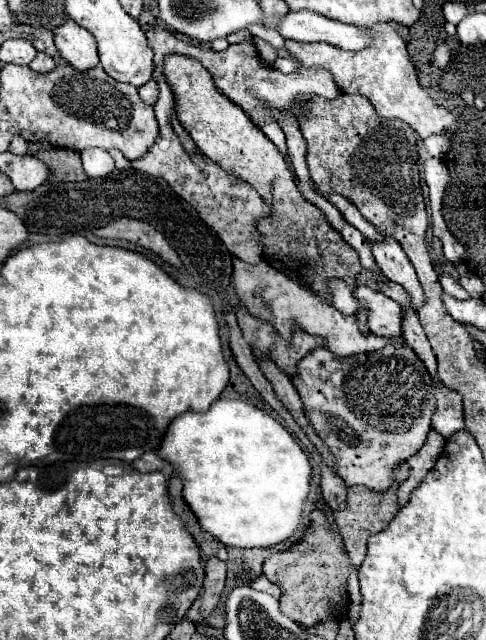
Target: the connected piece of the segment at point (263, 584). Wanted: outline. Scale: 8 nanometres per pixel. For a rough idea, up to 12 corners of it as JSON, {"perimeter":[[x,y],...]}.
{"perimeter":[[260,574],[252,584],[254,590],[262,590],[280,596],[276,584],[272,584],[264,574]]}

